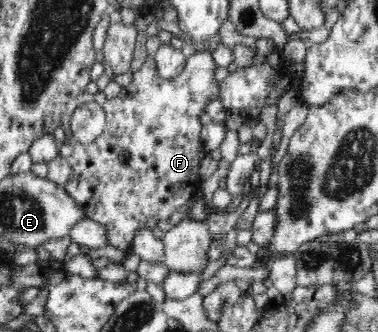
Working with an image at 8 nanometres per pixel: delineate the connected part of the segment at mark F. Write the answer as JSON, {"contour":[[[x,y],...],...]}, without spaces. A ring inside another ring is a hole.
{"contour":[[[196,50],[187,58],[184,71],[176,78],[166,80],[157,73],[155,58],[148,57],[140,70],[133,74],[132,82],[121,88],[116,96],[108,98],[100,91],[84,96],[85,100],[99,102],[105,111],[106,123],[103,132],[90,144],[81,144],[73,137],[62,142],[60,155],[68,159],[72,167],[72,176],[64,187],[84,216],[105,228],[108,246],[124,252],[132,251],[136,232],[151,223],[165,224],[176,210],[200,192],[204,181],[200,177],[200,162],[206,150],[200,136],[202,125],[199,116],[206,109],[206,104],[216,98],[216,68],[212,52]],[[122,152],[128,152],[129,158],[122,159]]]}

